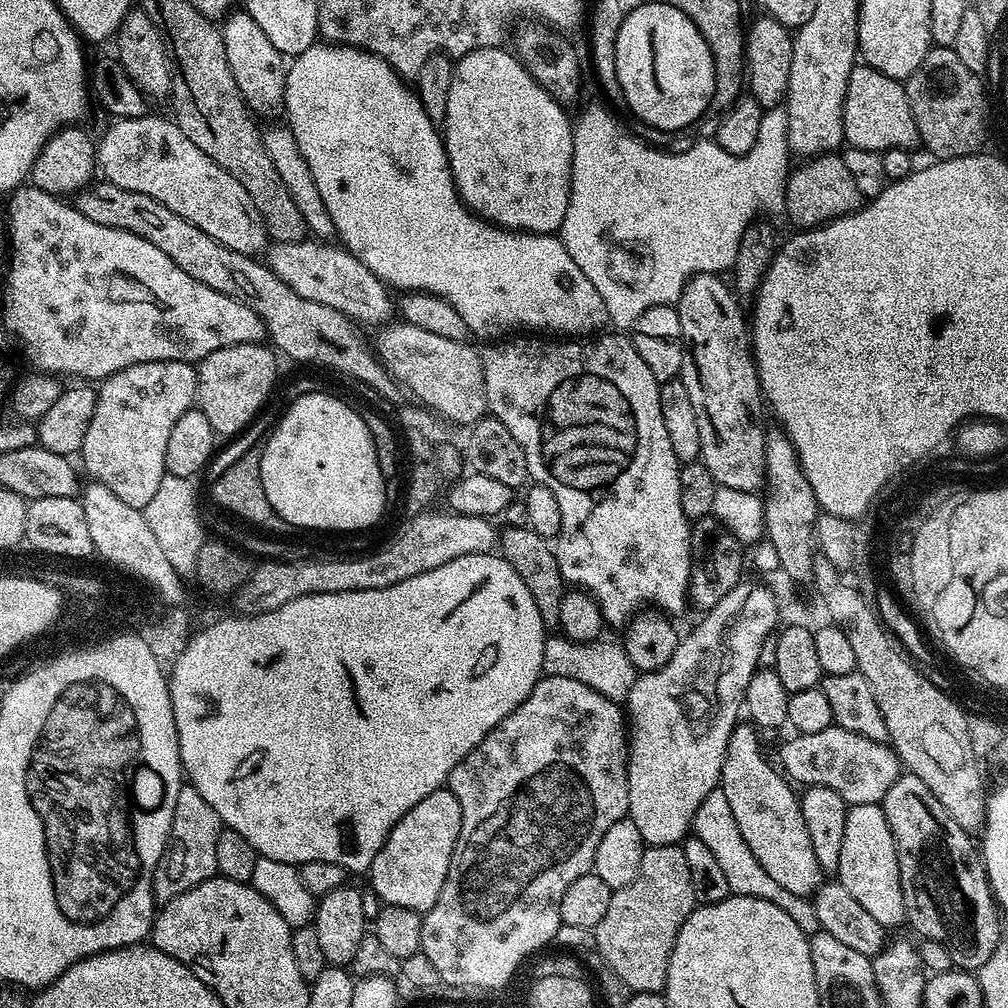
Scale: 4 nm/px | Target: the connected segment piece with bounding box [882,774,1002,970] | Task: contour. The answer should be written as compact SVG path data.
M900 774L890 790L886 791L882 801L886 822L894 838L894 850L898 854L898 874L902 882L902 898L907 927L917 932L917 937L939 942L946 946L953 965L960 970L977 970L983 966L1000 942L1000 919L1002 913L992 897L992 888L988 885L988 875L984 861L973 837L954 818L929 788L922 778L911 774Z

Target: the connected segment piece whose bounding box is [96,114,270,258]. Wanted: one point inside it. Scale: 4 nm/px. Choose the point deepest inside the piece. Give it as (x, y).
(148, 155)

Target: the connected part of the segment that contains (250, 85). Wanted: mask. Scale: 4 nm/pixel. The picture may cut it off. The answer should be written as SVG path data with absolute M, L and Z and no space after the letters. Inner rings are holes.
M243 10L229 11L222 24L226 62L230 62L230 74L238 86L240 96L253 113L268 116L271 112L280 112L284 106L284 87L288 77L286 58L276 49L274 42L262 34L258 22L250 18Z

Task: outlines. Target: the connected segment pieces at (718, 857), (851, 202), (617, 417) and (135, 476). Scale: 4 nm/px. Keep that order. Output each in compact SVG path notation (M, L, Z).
M718 786L710 794L706 794L702 806L698 806L698 814L694 814L691 831L714 853L714 859L718 862L718 867L724 871L732 895L762 898L766 902L774 902L774 906L782 906L782 910L786 910L786 914L790 914L790 918L798 922L798 930L805 932L808 937L820 931L818 914L814 914L811 899L790 894L790 890L774 882L774 878L770 878L770 874L762 870L762 862L754 858L750 846L746 846L746 838L742 838L742 830L738 830L738 821L730 810L730 802L726 802L723 788Z
M825 154L803 161L801 168L793 167L784 188L783 215L793 224L793 229L803 230L829 224L839 216L851 216L865 203L866 197L858 190L850 170L846 170L843 155Z
M520 334L515 338L504 338L499 342L489 343L492 345L480 352L480 361L488 403L487 411L495 420L502 422L502 426L506 426L510 434L514 434L518 446L522 446L522 454L526 454L529 477L535 483L546 486L546 490L553 492L562 510L562 526L560 533L554 537L554 551L558 570L562 574L565 585L576 590L583 590L591 596L604 616L605 625L613 624L614 627L623 629L645 606L655 606L665 614L680 612L684 607L686 609L689 607L688 583L692 569L693 525L686 518L686 514L682 514L682 498L680 497L682 464L677 460L673 448L670 447L670 438L666 435L666 422L662 422L661 381L656 380L654 374L650 374L650 366L642 362L642 354L638 354L631 339L624 334L616 335L620 336L597 335L583 342L576 338L561 342L556 338L529 338L527 335Z
M159 360L126 366L126 370L118 370L99 385L94 418L90 418L86 438L82 438L79 459L84 459L84 468L95 483L106 486L118 498L122 498L126 506L144 510L154 498L165 475L166 442L170 442L170 430L174 430L174 422L178 422L178 418L182 418L182 414L186 414L186 410L195 404L196 368L193 365L177 360Z

